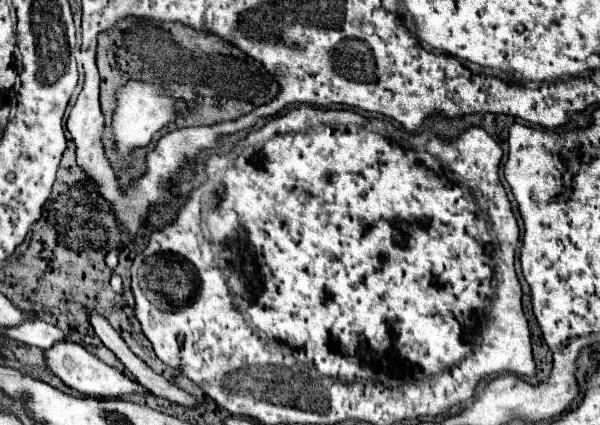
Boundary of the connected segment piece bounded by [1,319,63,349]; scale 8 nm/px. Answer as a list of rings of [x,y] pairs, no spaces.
[[[35,319],[33,323],[21,323],[21,327],[11,327],[9,331],[1,331],[1,335],[27,345],[35,345],[39,349],[49,349],[55,341],[63,339],[63,333],[55,325],[39,319]]]

